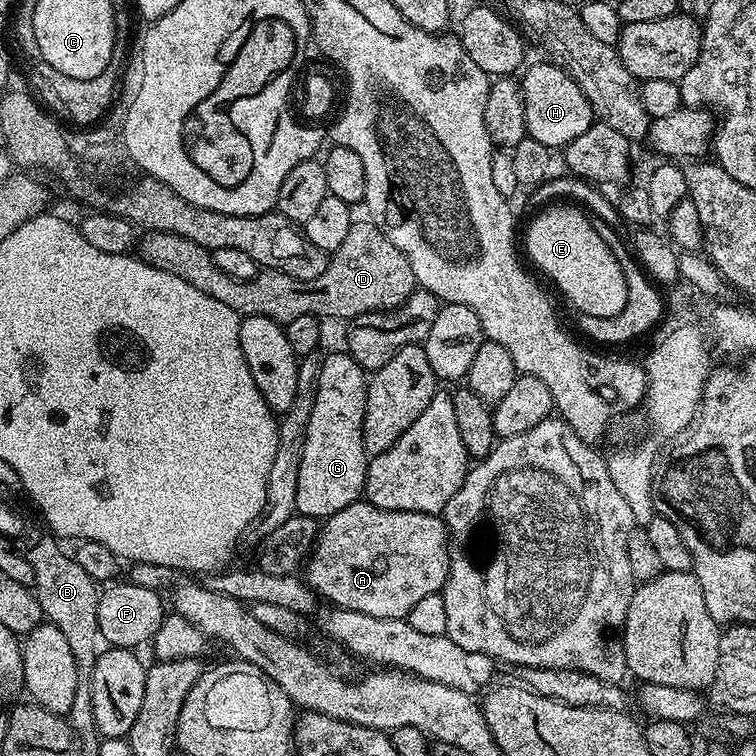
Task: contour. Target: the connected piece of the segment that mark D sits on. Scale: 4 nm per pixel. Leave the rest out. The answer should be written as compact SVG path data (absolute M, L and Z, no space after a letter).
M357 219L352 223L342 246L338 246L338 250L331 253L328 268L322 270L322 274L318 274L318 278L309 280L299 280L273 268L257 271L256 276L249 280L235 280L223 273L222 270L218 270L218 266L214 266L212 254L207 248L198 246L198 242L190 242L190 238L182 238L173 232L148 232L145 240L143 237L139 241L138 256L150 266L154 266L158 270L166 270L170 274L174 274L174 278L182 278L182 282L190 282L190 286L194 286L194 290L202 290L202 294L210 294L210 298L230 306L230 310L234 310L242 318L265 316L274 322L285 325L294 322L294 318L302 318L302 314L310 314L321 318L333 316L336 320L351 322L356 316L367 312L387 312L398 307L399 304L405 304L418 287L414 278L414 270L410 270L410 262L406 258L406 254L402 254L402 250L398 250L398 246L394 246L394 242L390 242L390 238L386 238L384 231L376 227L371 219L363 219Z

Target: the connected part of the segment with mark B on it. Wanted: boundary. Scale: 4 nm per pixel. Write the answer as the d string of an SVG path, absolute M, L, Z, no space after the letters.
M47 535L27 549L24 555L34 570L35 582L32 589L36 593L39 605L42 606L44 617L65 635L70 652L74 655L77 667L77 689L74 690L74 696L80 696L80 688L93 688L97 658L111 648L98 627L97 606L100 590L95 580L86 574L86 570L83 570L75 557L69 553L66 555L58 544L60 542L53 535Z

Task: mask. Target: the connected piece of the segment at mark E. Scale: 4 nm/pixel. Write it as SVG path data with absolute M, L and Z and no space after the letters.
M561 202L559 204L552 204L550 207L537 211L535 213L536 217L533 218L532 221L528 224L528 233L523 233L522 236L522 248L528 251L528 256L533 260L534 263L537 264L538 267L541 268L542 271L545 272L546 275L549 276L550 279L556 283L556 288L561 292L562 295L565 296L566 299L569 300L570 303L573 304L574 307L577 308L577 313L580 316L593 316L594 318L614 318L618 314L622 314L622 308L626 306L626 290L628 287L626 286L626 274L622 274L622 266L618 266L618 258L614 258L614 254L612 253L612 244L609 241L604 241L602 237L600 237L600 232L598 229L592 225L592 220L587 216L586 213L583 212L583 207L577 206L572 202Z

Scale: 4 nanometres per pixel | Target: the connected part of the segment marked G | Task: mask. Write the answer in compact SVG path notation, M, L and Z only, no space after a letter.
M340 350L323 357L319 378L316 380L314 410L310 410L310 422L306 426L306 438L302 446L302 466L298 470L296 511L299 515L327 518L338 514L338 510L346 510L346 506L363 497L370 459L368 451L364 449L362 438L368 382L369 377L364 368L358 366L358 362L353 356L348 355L347 351Z

